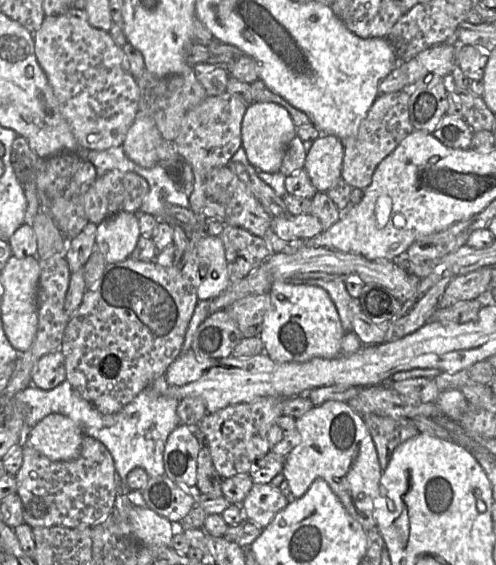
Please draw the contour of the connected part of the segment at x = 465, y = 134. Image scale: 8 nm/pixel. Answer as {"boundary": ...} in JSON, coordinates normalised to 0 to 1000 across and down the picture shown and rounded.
{"boundary":[[[897,202],[871,237],[901,260],[948,264],[956,234],[935,209]]]}

